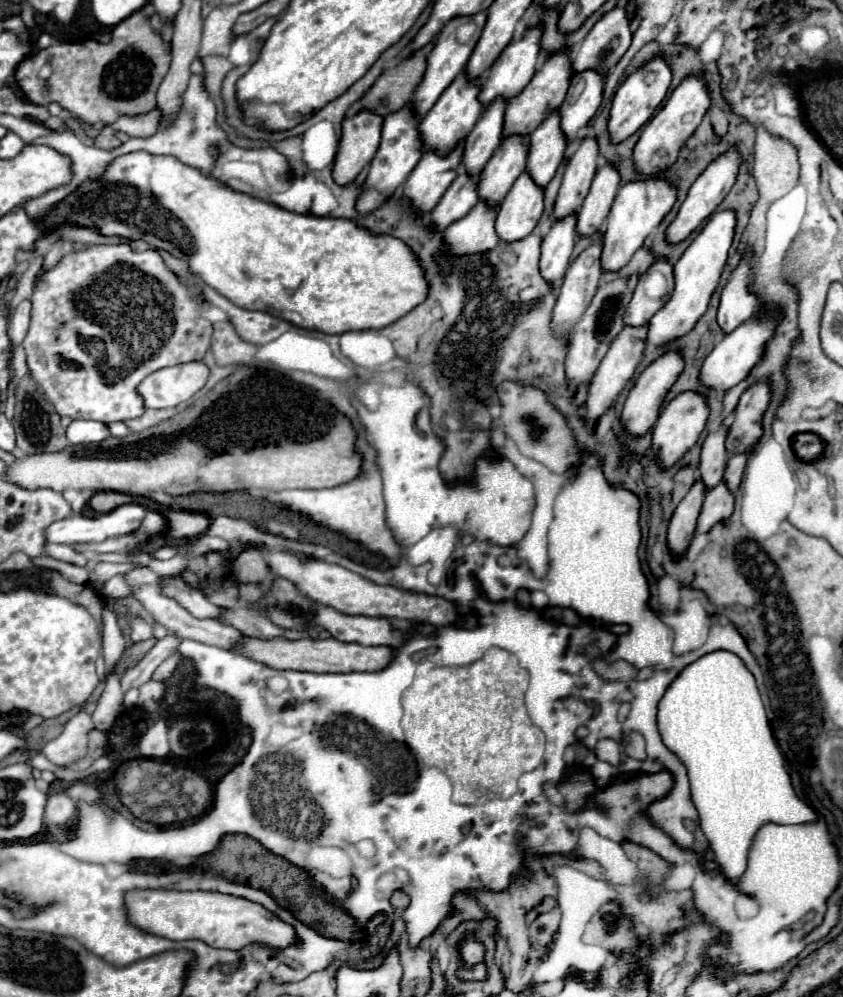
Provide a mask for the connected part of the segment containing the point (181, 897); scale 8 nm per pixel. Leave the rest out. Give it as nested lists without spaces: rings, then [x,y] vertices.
[[[134,890],[126,894],[128,914],[130,922],[138,928],[152,932],[156,936],[168,938],[168,940],[202,940],[214,948],[228,948],[228,950],[242,950],[250,944],[260,944],[274,950],[284,950],[298,944],[296,930],[280,920],[274,912],[264,908],[258,902],[232,896],[232,894],[220,894],[220,892],[178,892],[178,890]]]

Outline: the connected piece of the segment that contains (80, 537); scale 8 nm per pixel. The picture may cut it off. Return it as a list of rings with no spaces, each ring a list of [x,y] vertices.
[[[124,504],[118,506],[106,514],[96,514],[92,518],[88,516],[72,516],[68,520],[60,520],[56,524],[52,524],[52,528],[48,528],[48,542],[56,542],[56,544],[88,544],[88,542],[102,542],[108,538],[118,538],[124,534],[130,534],[134,530],[138,530],[138,526],[142,524],[146,516],[146,508],[138,506],[138,504]]]

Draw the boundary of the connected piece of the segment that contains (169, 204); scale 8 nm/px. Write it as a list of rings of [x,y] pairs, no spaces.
[[[132,152],[116,158],[100,184],[80,186],[52,210],[42,226],[52,228],[62,220],[72,220],[80,226],[100,226],[108,236],[120,234],[128,240],[144,240],[152,248],[188,260],[194,274],[200,274],[208,286],[240,304],[240,308],[264,308],[264,312],[272,312],[272,316],[280,316],[298,328],[324,334],[386,328],[422,304],[430,292],[420,258],[402,240],[388,234],[372,234],[354,220],[296,214],[248,194],[232,192],[172,156]]]

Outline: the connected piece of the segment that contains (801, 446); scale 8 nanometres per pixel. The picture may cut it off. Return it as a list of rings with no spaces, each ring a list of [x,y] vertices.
[[[804,432],[804,434],[798,434],[794,436],[792,440],[792,448],[796,452],[796,456],[802,460],[802,462],[814,462],[822,456],[824,452],[824,442],[812,434],[812,432]]]

